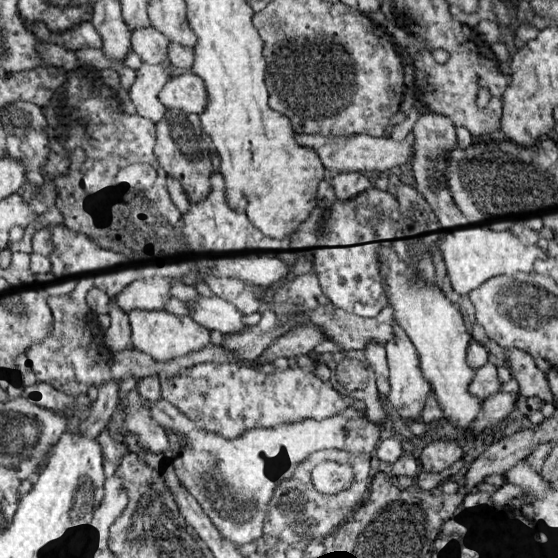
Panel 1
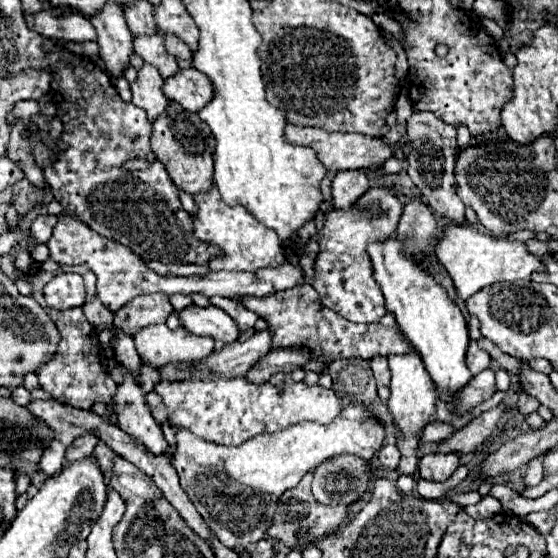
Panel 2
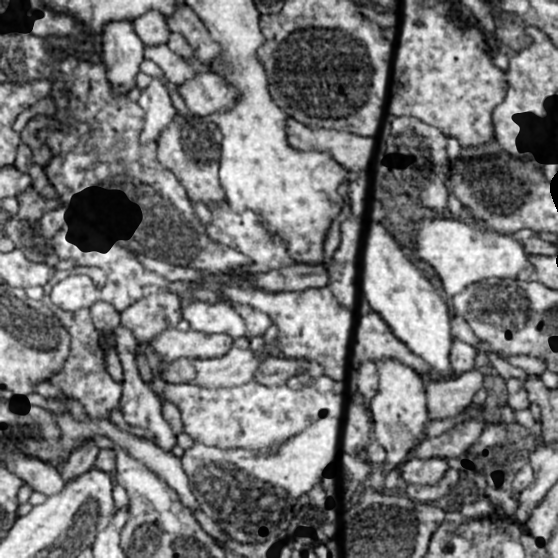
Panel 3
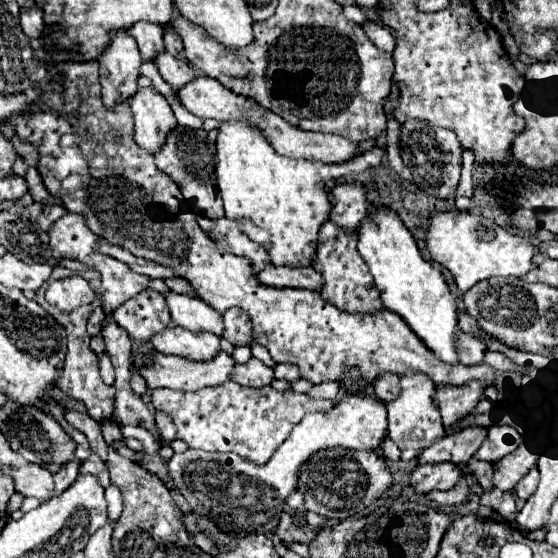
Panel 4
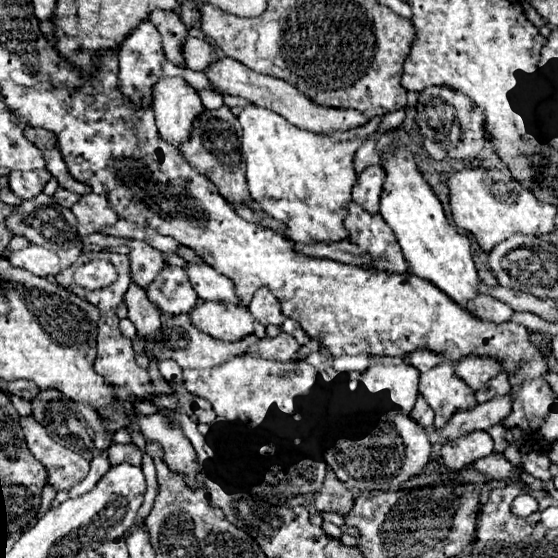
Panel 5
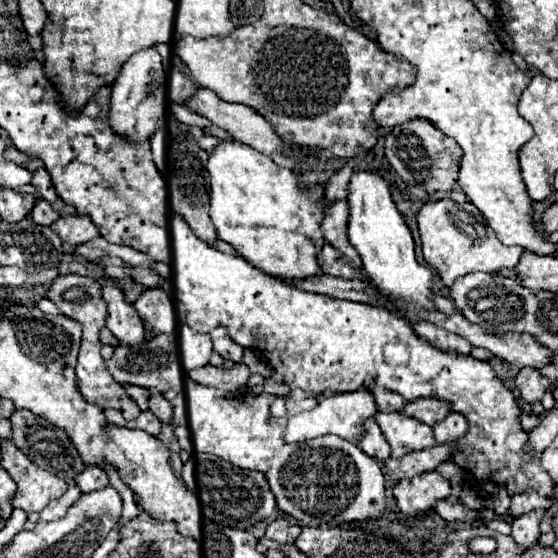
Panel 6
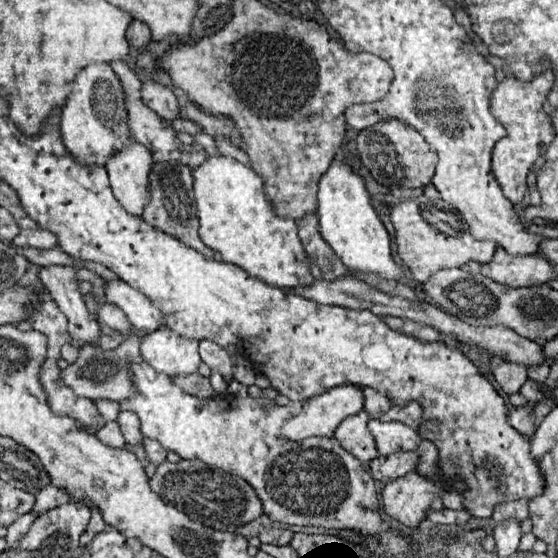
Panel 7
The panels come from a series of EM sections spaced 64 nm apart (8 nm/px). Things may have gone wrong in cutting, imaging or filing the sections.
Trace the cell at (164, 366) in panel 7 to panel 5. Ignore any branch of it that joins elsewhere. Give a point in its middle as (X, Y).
(227, 323)

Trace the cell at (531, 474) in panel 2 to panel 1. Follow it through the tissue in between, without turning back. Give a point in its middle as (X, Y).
(536, 459)

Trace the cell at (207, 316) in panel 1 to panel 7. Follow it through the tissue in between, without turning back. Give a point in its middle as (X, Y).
(140, 313)

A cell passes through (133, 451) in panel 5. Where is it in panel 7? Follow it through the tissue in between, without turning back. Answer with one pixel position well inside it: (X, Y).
(50, 497)

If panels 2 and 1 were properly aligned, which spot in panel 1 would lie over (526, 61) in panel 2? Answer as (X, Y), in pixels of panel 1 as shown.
(528, 70)

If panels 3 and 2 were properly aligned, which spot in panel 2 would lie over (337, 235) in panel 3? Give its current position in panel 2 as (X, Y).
(320, 234)

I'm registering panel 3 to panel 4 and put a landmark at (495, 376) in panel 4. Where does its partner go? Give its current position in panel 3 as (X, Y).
(483, 375)

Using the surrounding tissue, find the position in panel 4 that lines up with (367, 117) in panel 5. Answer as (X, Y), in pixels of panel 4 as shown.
(347, 148)

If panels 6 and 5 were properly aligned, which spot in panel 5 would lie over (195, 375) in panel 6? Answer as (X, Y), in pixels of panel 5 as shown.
(240, 350)

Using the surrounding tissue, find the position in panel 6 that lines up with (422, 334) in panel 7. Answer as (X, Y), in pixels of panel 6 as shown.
(443, 336)

